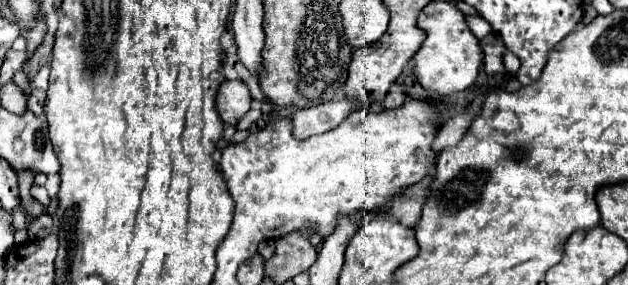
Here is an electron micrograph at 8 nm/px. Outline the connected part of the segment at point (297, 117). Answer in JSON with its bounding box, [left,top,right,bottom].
[290,96,358,140]

